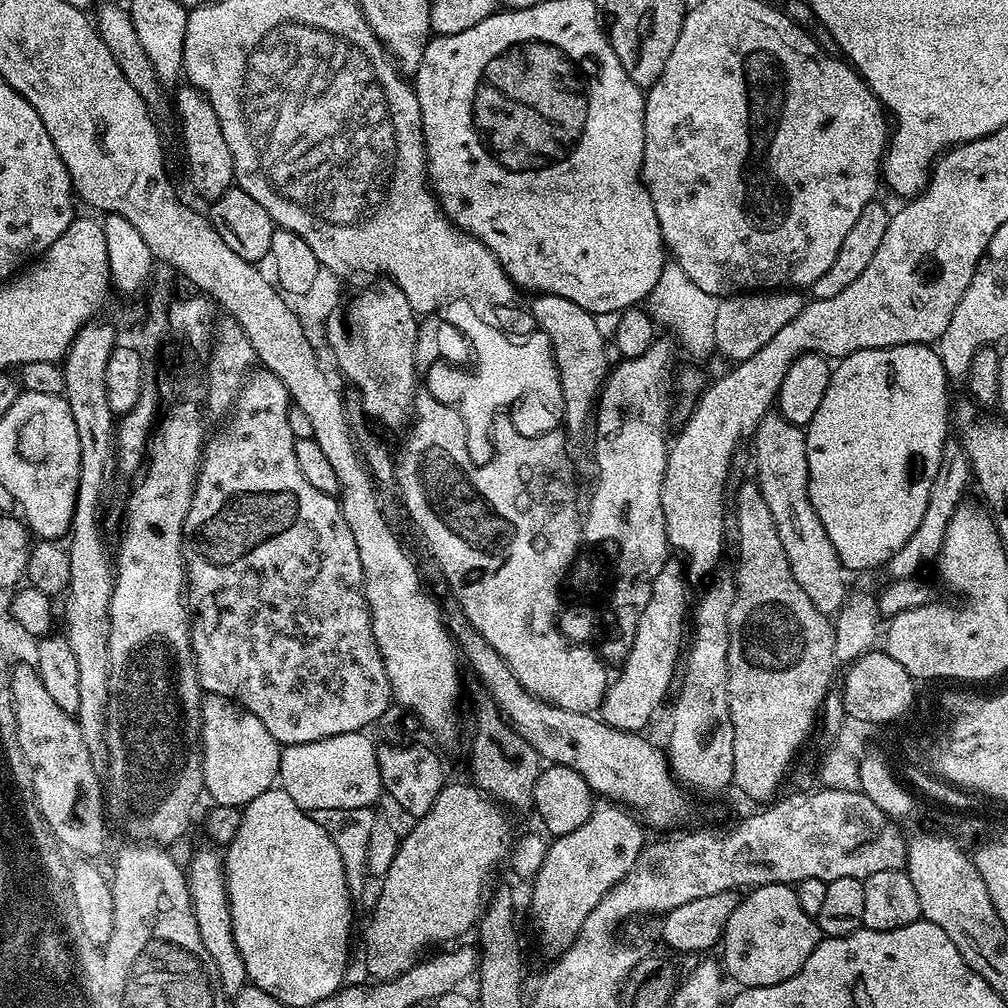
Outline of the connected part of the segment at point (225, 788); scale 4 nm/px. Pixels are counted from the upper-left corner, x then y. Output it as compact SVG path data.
M205 695L200 702L200 739L202 741L202 788L212 799L213 805L221 804L243 809L258 794L277 783L280 775L280 753L282 745L276 741L235 700L225 696Z

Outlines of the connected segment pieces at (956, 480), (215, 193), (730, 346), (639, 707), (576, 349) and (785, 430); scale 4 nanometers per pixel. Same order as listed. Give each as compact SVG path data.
M949 438L942 446L942 462L938 462L938 474L934 474L934 482L930 482L930 502L926 502L926 514L922 514L922 522L918 522L918 530L910 534L910 542L902 546L888 560L886 571L889 577L906 580L917 575L916 572L923 564L931 565L940 553L942 542L946 538L946 526L950 526L950 518L954 518L954 510L960 507L965 499L964 491L968 484L973 483L974 477L970 458L966 454L964 444L959 438Z
M180 86L175 89L174 95L174 112L176 108L180 115L180 136L184 139L184 164L188 167L188 180L205 202L222 198L222 194L233 187L236 175L234 158L230 154L230 146L226 146L218 114L214 114L214 106L210 106L207 96L198 88Z
M772 290L723 297L717 303L715 312L715 344L719 355L739 362L756 354L801 312L804 305L801 296L794 290Z
M670 558L668 561L662 566L662 570L658 570L658 578L654 578L654 586L650 590L650 598L646 598L646 606L642 609L639 609L640 617L638 618L638 626L634 630L634 642L630 646L630 650L628 651L628 655L624 657L622 663L619 665L618 671L620 673L615 673L614 679L609 683L607 692L604 693L604 703L600 705L598 712L599 715L608 723L611 728L617 728L618 730L622 730L623 732L640 732L644 730L644 727L647 726L648 723L652 720L652 715L656 712L656 707L659 706L660 703L664 700L664 695L668 692L668 687L673 684L678 676L678 668L676 672L676 663L681 663L682 660L682 649L686 644L686 625L690 620L690 600L688 604L688 596L684 593L684 584L686 585L686 568L683 563L679 559Z
M540 294L533 300L536 301L530 304L531 314L536 319L539 331L549 336L556 354L561 390L564 395L563 419L566 426L568 424L567 431L576 432L587 420L589 423L590 413L597 403L600 389L604 387L604 381L610 371L606 338L598 330L596 316L582 310L582 306L570 302L570 298Z
M768 411L762 422L756 427L756 485L766 498L766 507L778 526L778 538L782 541L782 550L786 550L786 562L790 562L790 574L794 574L798 586L810 597L810 602L822 610L826 617L835 617L844 601L848 599L853 587L853 573L838 558L826 526L818 518L808 493L808 455L804 441L805 429L798 424L786 422L775 411Z

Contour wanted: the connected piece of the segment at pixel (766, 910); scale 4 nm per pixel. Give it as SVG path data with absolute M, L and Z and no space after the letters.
M767 884L751 889L745 896L748 897L737 903L724 927L723 971L744 988L774 986L786 982L786 978L794 978L820 945L822 933L816 917L798 906L798 894L791 884Z

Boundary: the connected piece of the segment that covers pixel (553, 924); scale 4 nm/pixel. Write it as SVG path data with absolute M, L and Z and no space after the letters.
M599 801L593 805L590 818L570 834L555 837L548 846L546 858L532 881L530 908L541 942L557 956L576 940L582 922L589 916L594 906L610 891L636 864L640 852L645 847L645 829L641 821L623 805L613 801Z

